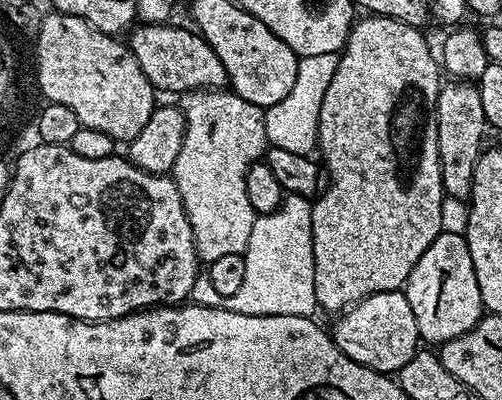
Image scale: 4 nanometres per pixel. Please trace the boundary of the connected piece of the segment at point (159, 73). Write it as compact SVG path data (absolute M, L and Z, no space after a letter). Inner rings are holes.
M174 22L139 23L129 36L128 47L131 54L136 62L140 62L140 70L144 70L148 82L159 93L185 94L199 90L222 90L227 87L224 62L220 62L212 46L197 31L189 32L186 28L177 28Z

